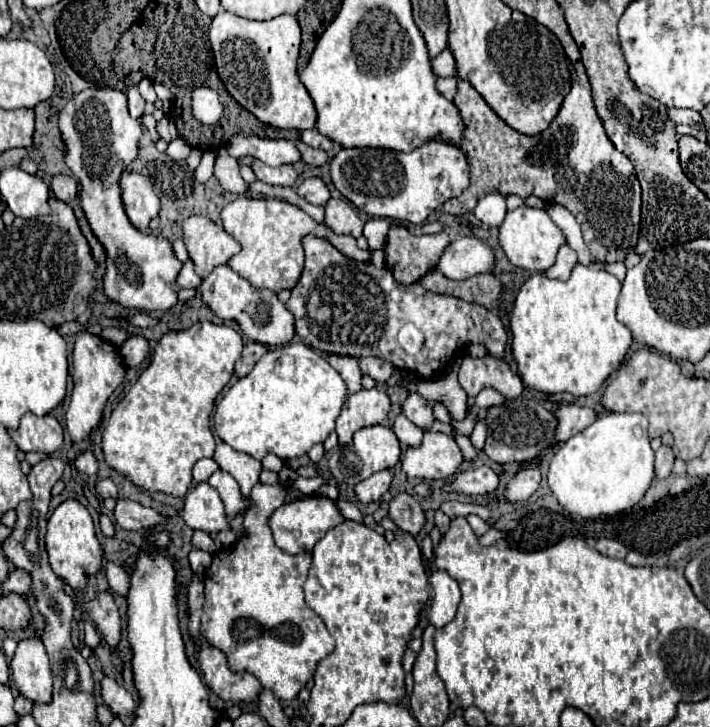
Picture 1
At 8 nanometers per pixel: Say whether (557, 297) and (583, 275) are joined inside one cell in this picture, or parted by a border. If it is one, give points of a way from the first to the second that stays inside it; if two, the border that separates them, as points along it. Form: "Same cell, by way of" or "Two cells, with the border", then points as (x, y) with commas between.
Same cell, by way of (571, 301)

